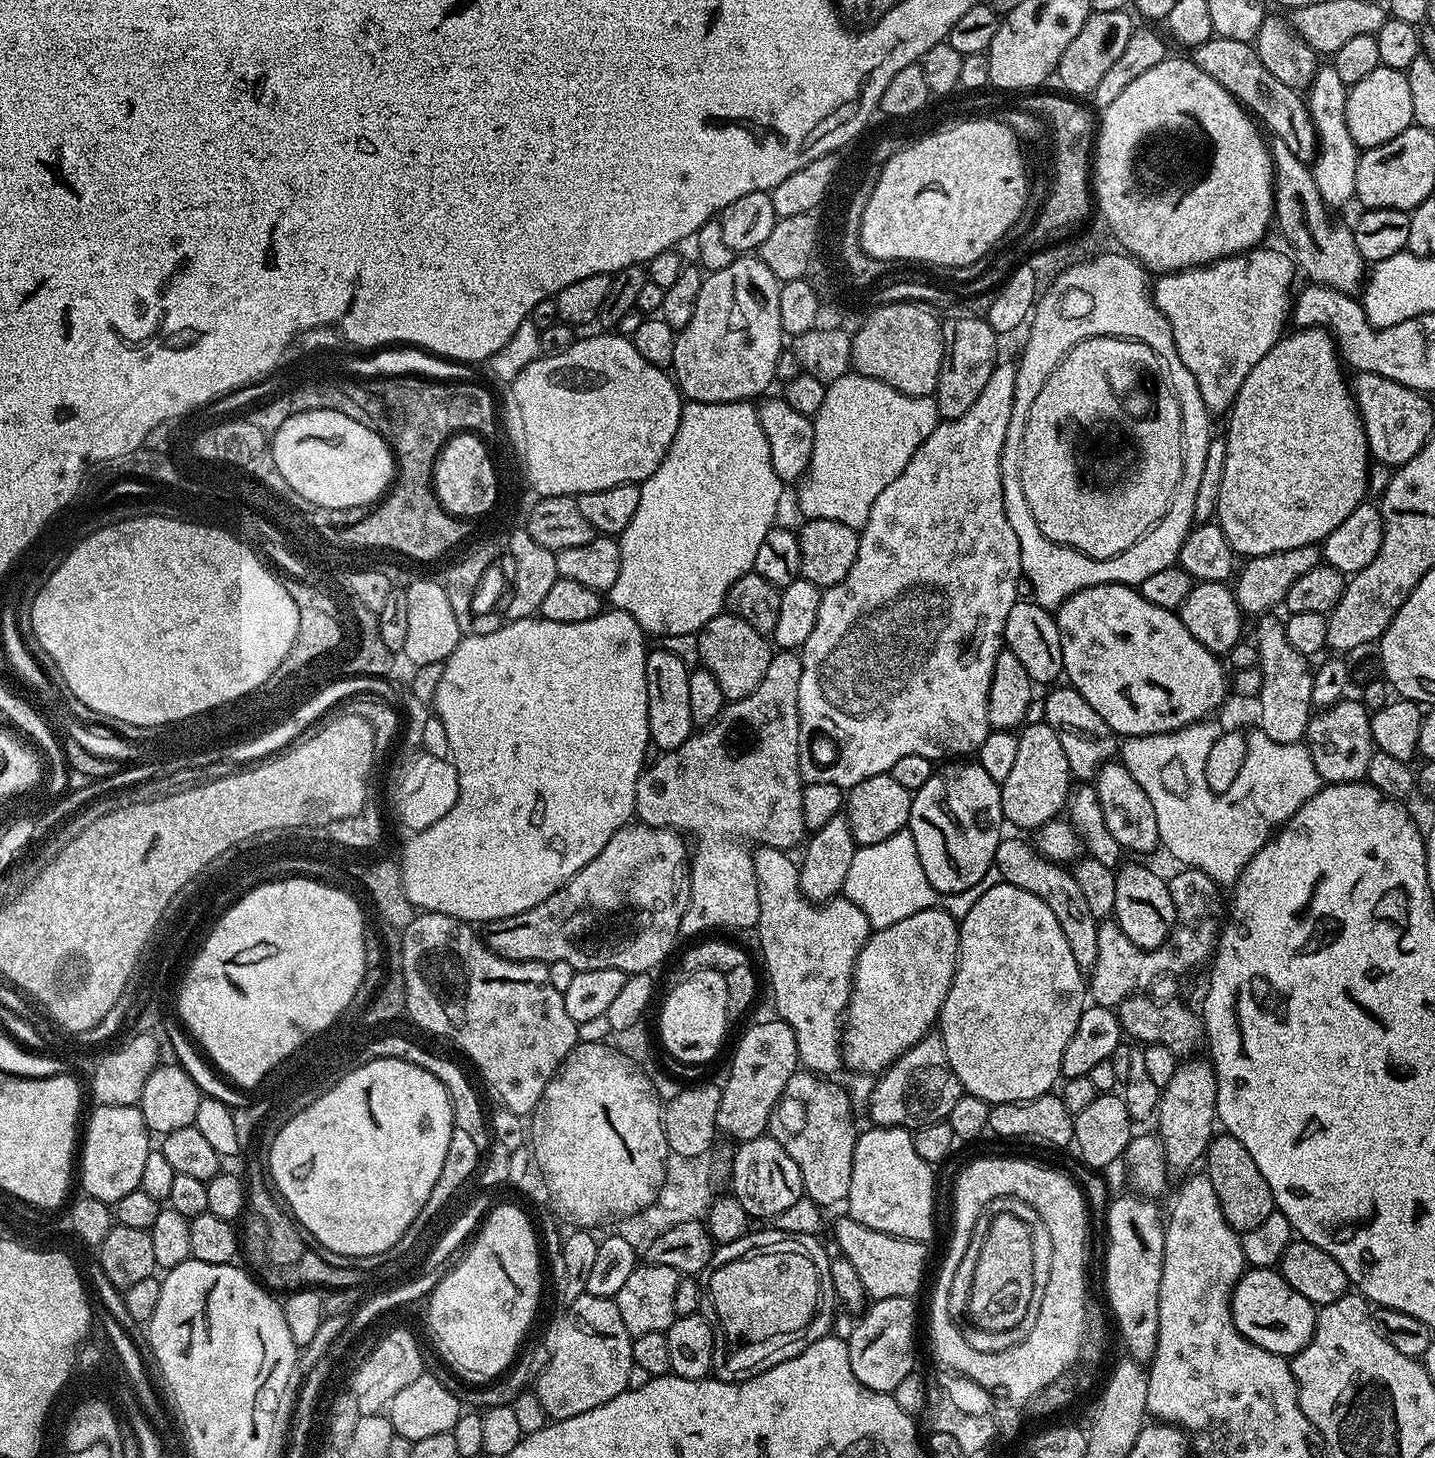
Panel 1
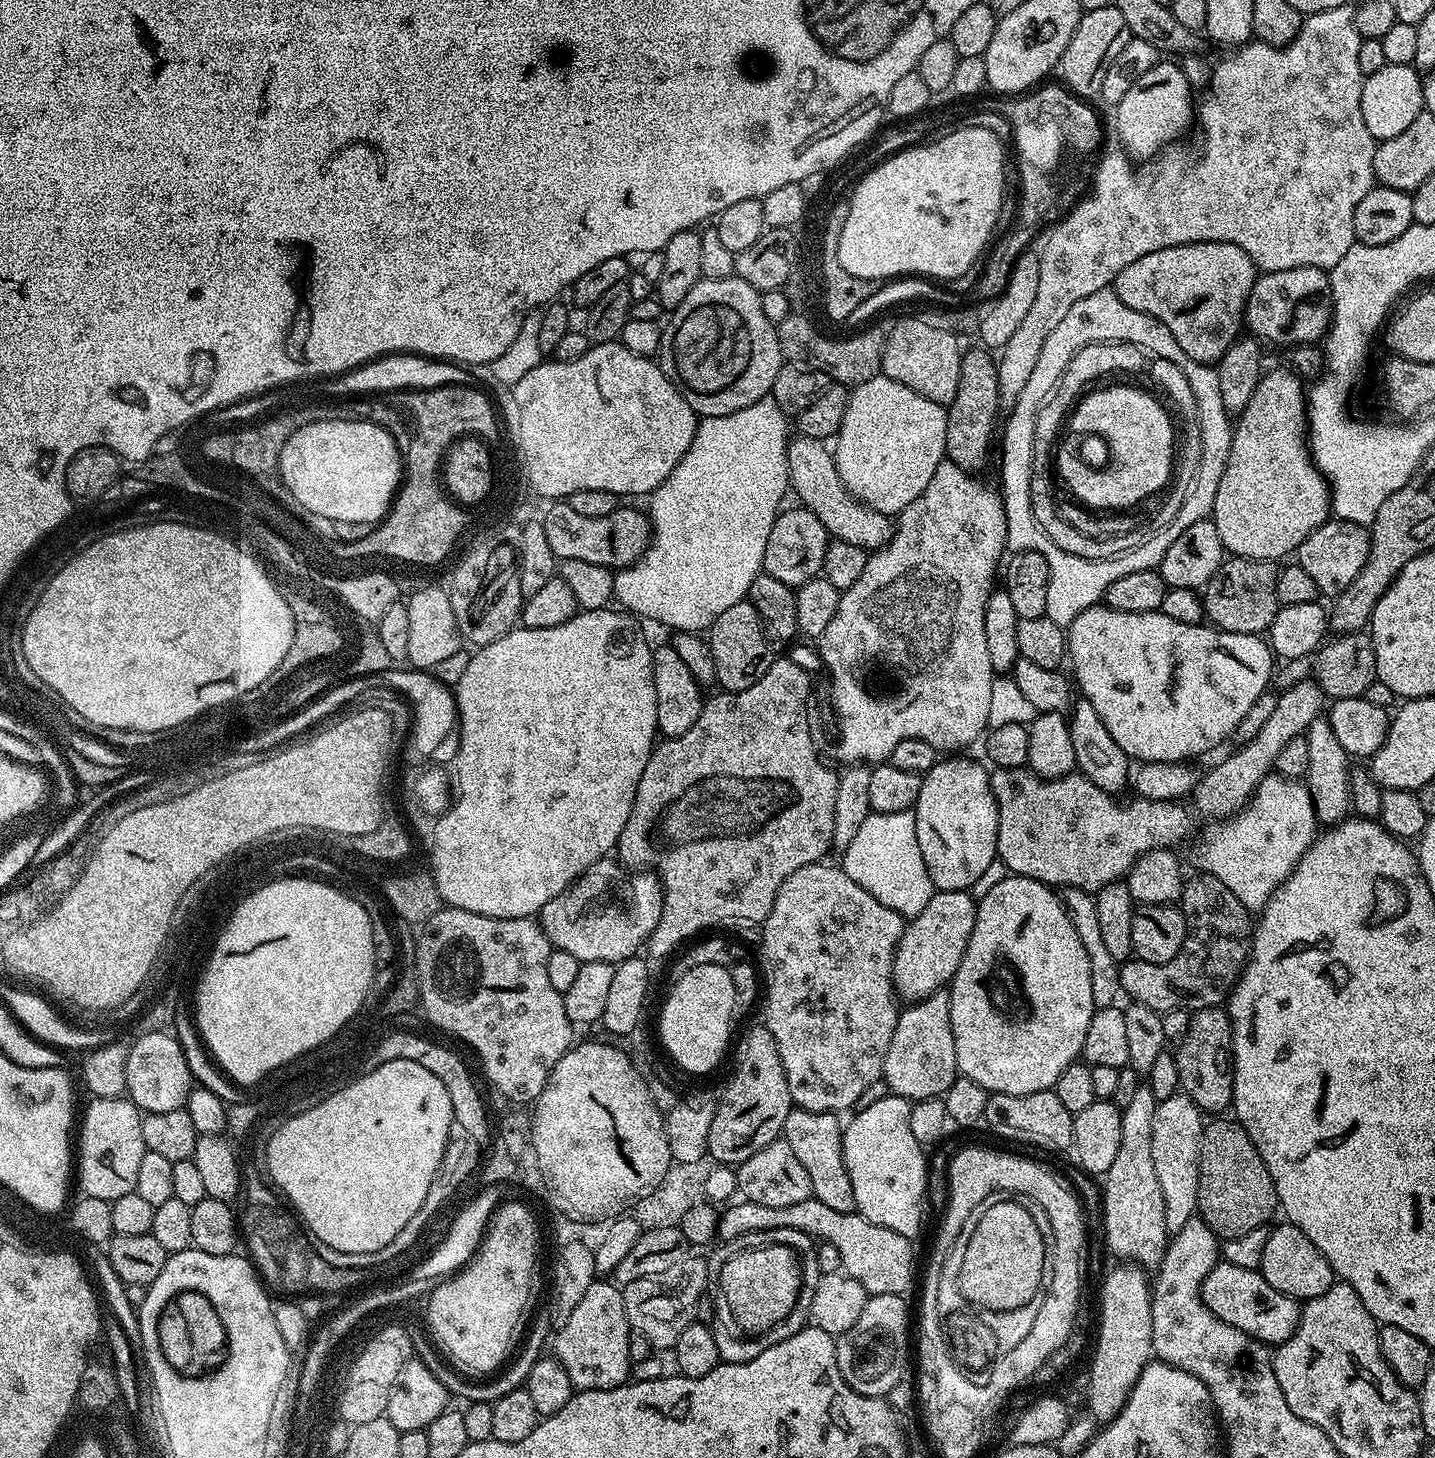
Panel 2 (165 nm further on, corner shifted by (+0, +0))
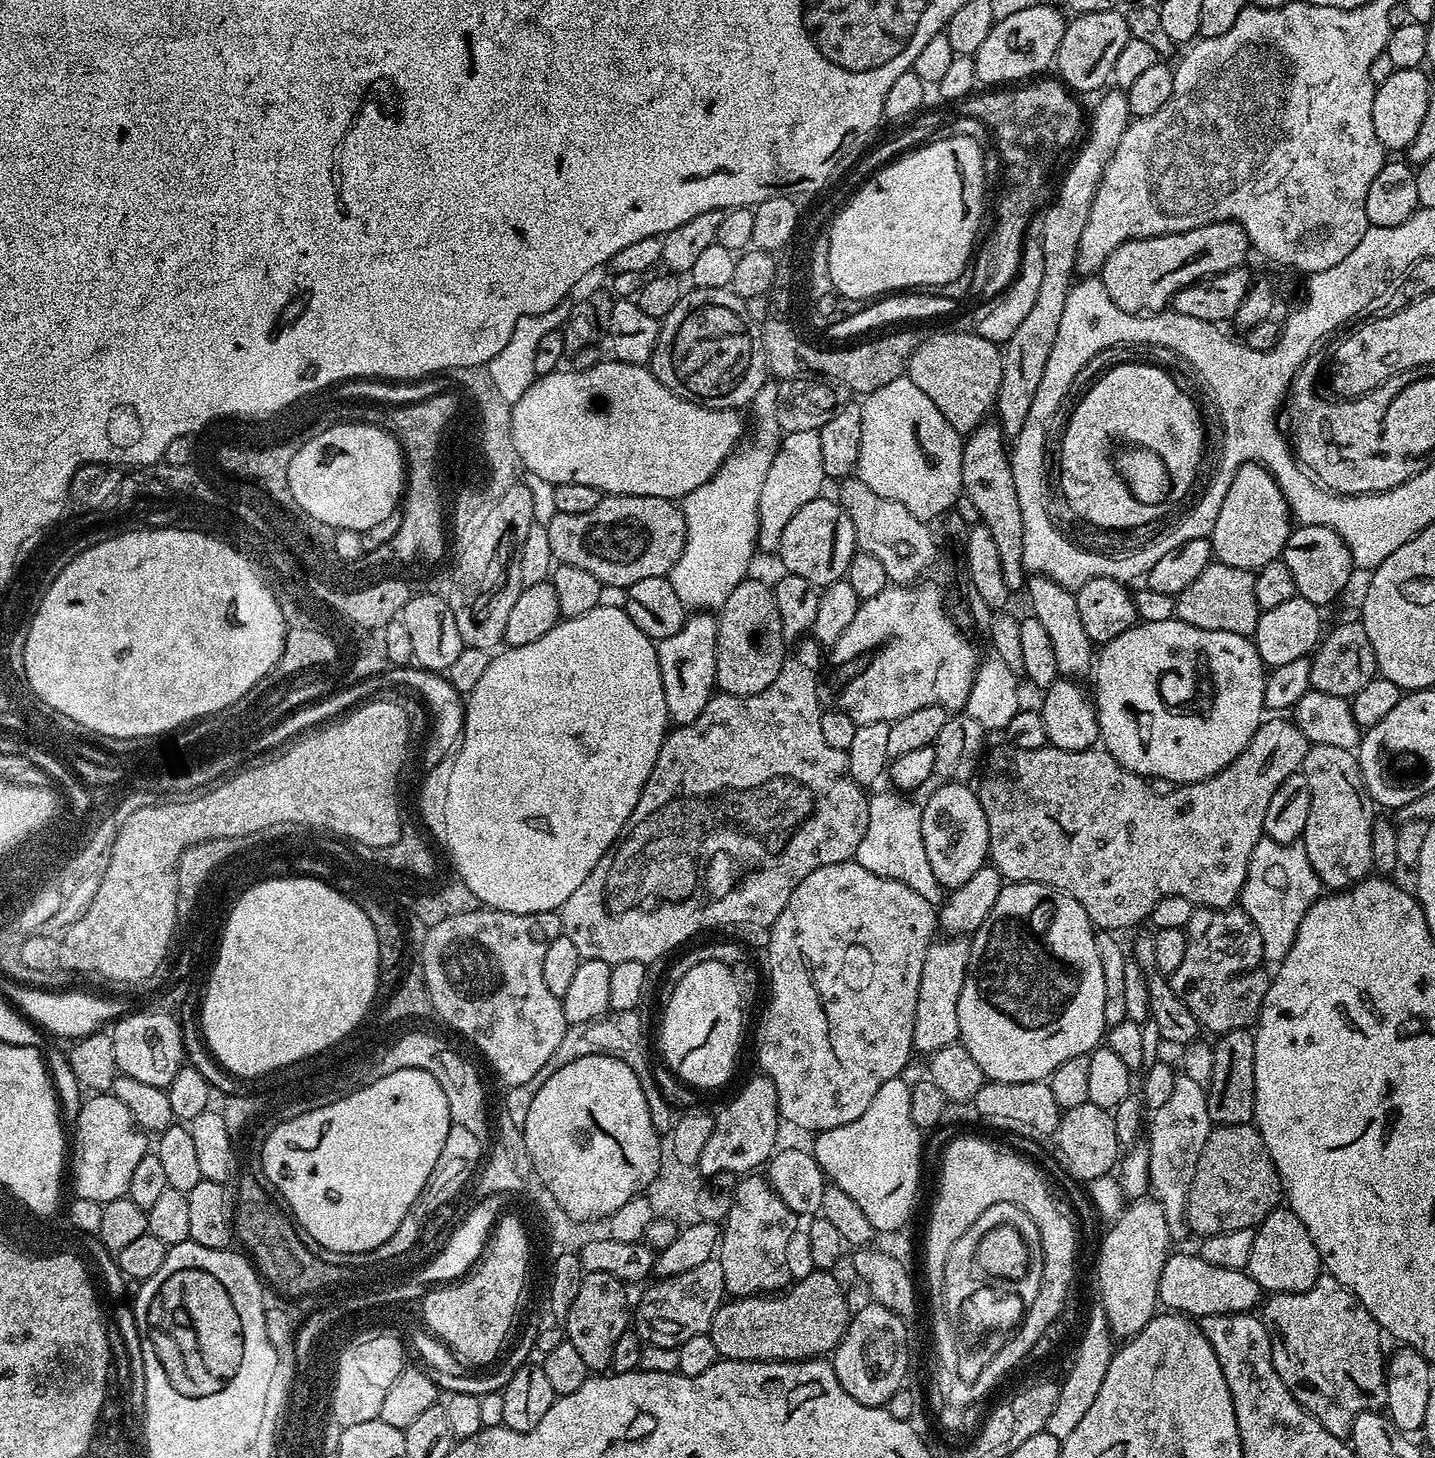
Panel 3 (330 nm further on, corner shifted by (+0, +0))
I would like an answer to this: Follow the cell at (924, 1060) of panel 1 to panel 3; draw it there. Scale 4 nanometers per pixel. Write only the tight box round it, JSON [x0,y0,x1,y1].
[913,936,972,1054]

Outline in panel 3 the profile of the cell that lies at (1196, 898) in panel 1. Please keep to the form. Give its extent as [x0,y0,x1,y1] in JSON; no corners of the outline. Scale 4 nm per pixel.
[1170,908,1270,1034]

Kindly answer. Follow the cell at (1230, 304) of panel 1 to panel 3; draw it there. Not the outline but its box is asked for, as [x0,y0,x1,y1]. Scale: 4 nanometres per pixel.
[1098,220,1248,314]

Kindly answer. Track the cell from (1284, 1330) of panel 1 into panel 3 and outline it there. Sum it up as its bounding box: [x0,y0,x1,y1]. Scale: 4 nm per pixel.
[1158,1251,1262,1318]

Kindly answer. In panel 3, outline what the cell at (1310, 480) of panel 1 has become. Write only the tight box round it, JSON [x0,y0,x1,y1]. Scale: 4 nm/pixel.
[1211,464,1294,570]

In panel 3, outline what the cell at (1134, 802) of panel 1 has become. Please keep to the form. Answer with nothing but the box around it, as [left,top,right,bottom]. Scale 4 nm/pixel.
[1026,574,1094,681]

